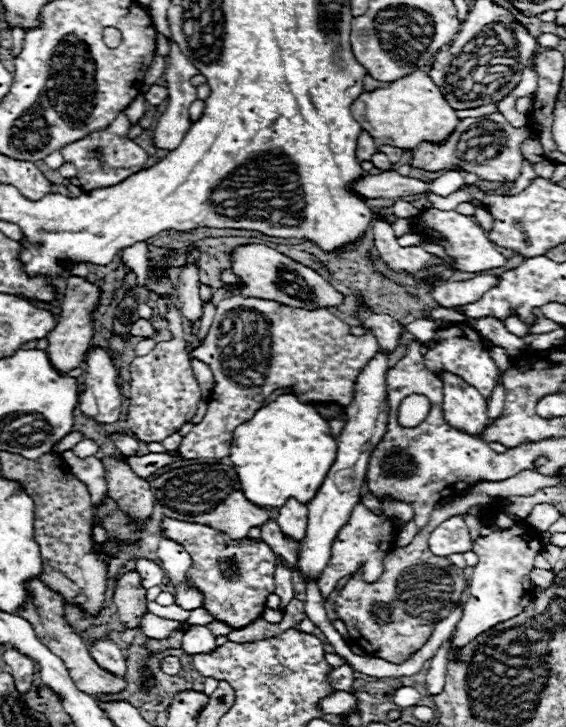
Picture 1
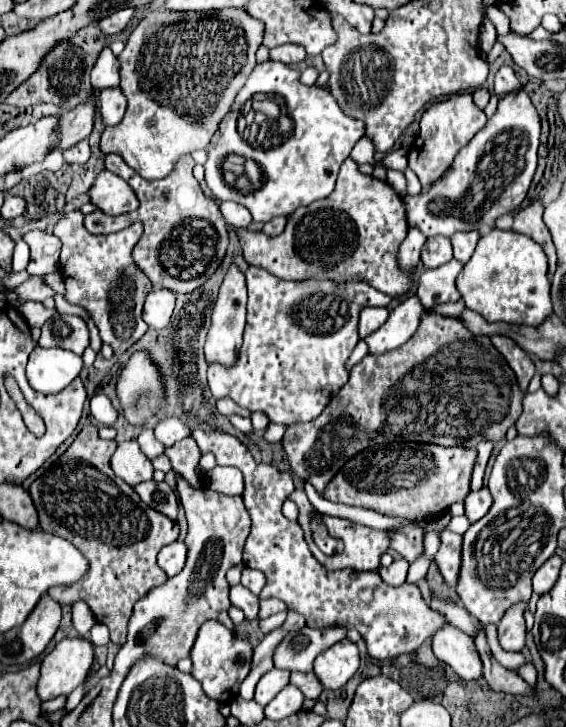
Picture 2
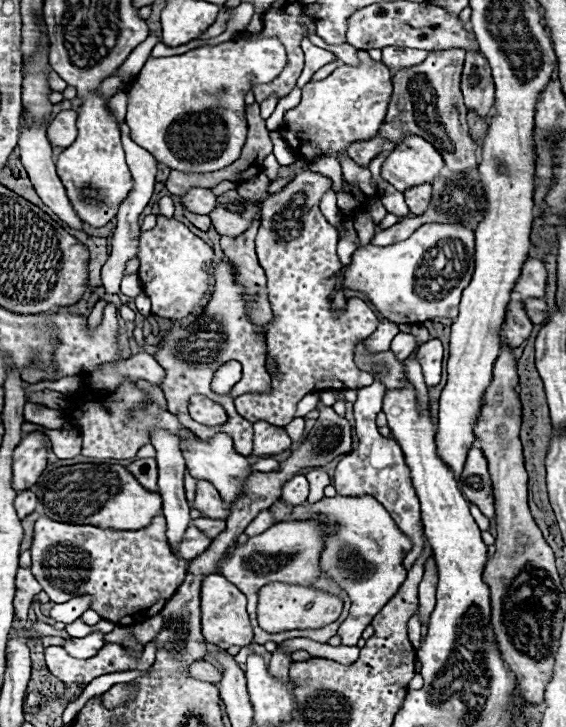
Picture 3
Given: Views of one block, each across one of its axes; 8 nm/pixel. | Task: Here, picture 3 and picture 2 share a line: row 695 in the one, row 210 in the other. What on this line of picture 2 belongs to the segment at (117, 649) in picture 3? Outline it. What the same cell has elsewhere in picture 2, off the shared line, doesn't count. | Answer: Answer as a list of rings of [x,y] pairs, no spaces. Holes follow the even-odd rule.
[[[72,210],[58,220],[54,234],[62,242],[60,270],[66,284],[64,298],[70,304],[78,304],[88,310],[90,318],[100,330],[102,340],[114,348],[114,354],[126,352],[148,330],[146,322],[142,320],[142,306],[146,294],[152,290],[152,284],[148,276],[134,266],[132,258],[132,248],[142,236],[142,224],[136,222],[126,230],[96,236],[86,232],[82,212]]]

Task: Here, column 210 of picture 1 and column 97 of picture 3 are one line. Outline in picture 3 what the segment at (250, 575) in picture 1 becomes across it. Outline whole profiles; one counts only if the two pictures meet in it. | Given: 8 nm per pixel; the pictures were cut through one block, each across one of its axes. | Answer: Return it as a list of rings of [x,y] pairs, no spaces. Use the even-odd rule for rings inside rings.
[[[162,514],[154,516],[150,526],[142,530],[100,530],[96,526],[64,524],[54,522],[46,516],[40,516],[34,524],[34,538],[30,544],[32,554],[32,574],[40,582],[42,590],[50,596],[52,602],[66,602],[70,598],[90,594],[90,608],[100,614],[102,620],[132,626],[146,618],[156,616],[164,604],[174,596],[178,586],[186,576],[186,562],[178,560],[166,540],[166,520]]]

